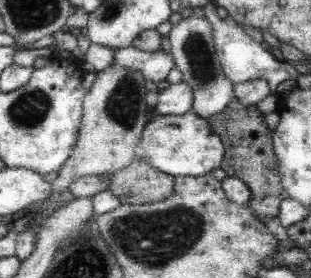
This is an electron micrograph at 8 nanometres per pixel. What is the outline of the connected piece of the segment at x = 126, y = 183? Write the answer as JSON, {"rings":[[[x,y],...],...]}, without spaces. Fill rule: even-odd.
{"rings":[[[136,157],[126,169],[112,175],[110,191],[122,201],[122,205],[166,201],[174,193],[174,177],[156,171],[142,157]]]}

